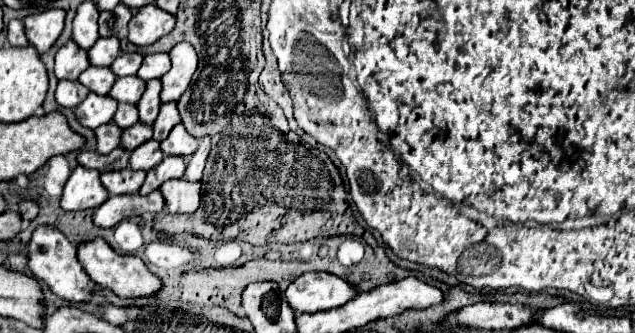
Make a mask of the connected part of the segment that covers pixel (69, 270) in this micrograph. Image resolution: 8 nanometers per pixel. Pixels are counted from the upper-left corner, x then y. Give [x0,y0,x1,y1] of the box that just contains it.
[28,226,96,302]

